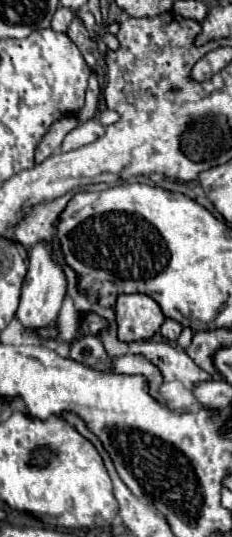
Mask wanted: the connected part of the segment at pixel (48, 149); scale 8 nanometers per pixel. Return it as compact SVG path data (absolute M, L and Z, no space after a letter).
M68 115L56 121L36 148L35 164L40 164L50 155L59 153L64 137L77 125L78 121L74 115Z

